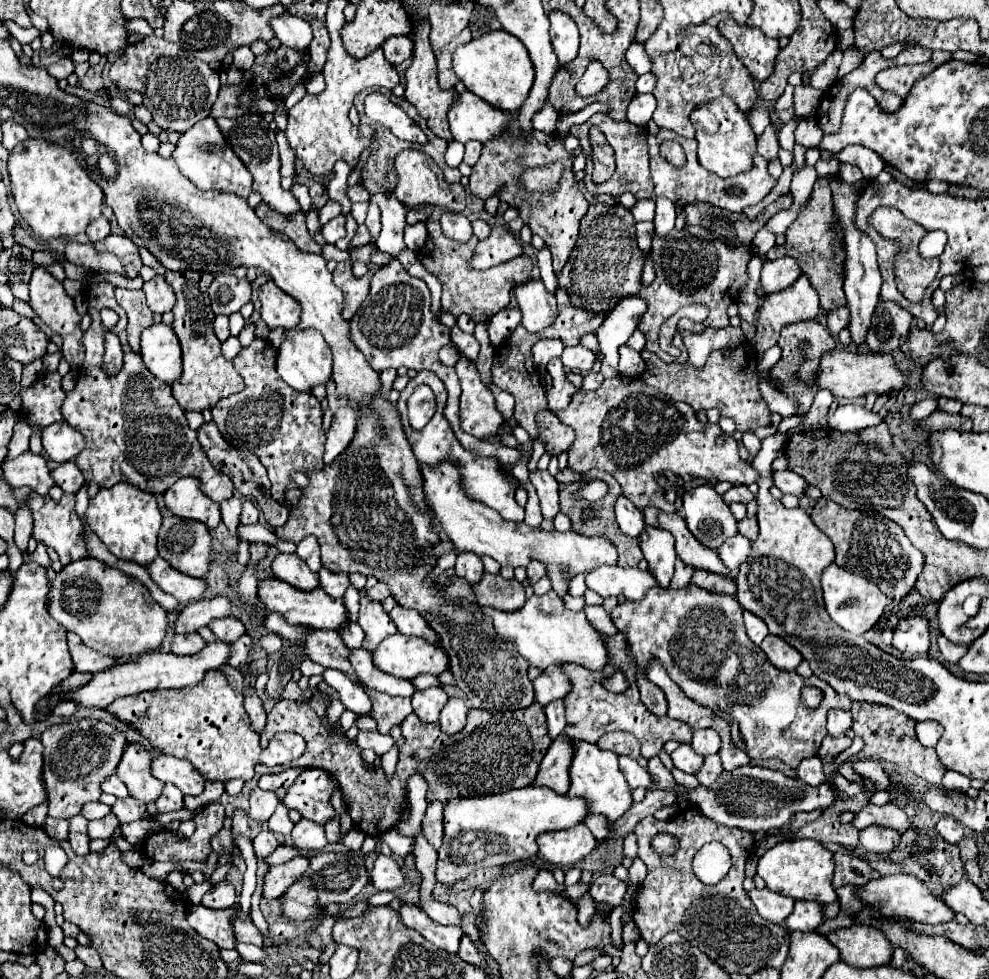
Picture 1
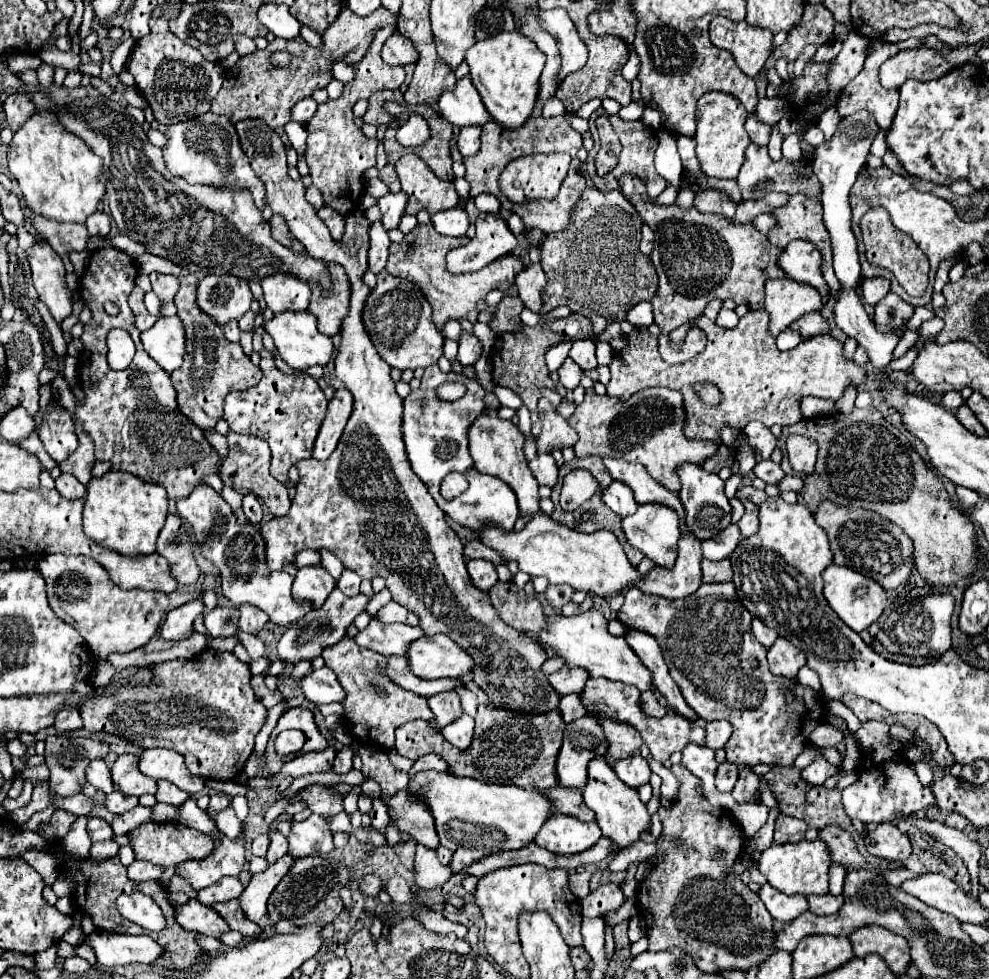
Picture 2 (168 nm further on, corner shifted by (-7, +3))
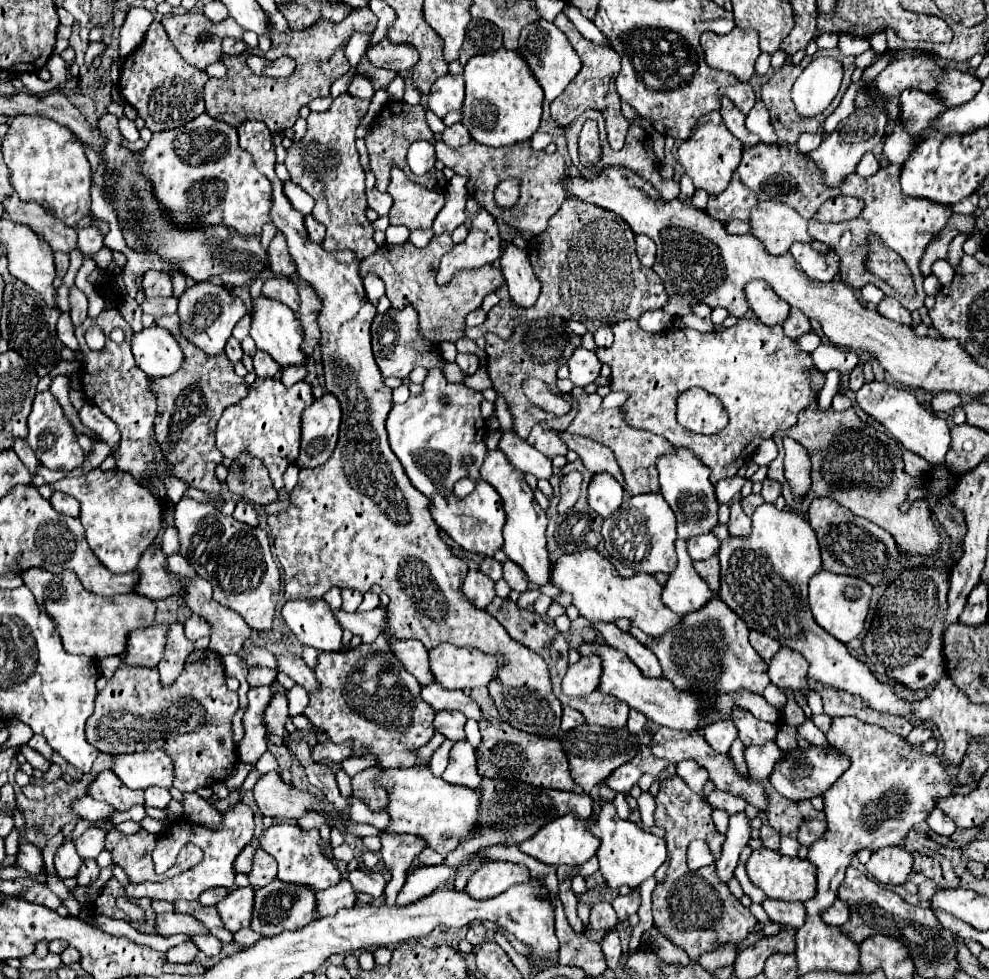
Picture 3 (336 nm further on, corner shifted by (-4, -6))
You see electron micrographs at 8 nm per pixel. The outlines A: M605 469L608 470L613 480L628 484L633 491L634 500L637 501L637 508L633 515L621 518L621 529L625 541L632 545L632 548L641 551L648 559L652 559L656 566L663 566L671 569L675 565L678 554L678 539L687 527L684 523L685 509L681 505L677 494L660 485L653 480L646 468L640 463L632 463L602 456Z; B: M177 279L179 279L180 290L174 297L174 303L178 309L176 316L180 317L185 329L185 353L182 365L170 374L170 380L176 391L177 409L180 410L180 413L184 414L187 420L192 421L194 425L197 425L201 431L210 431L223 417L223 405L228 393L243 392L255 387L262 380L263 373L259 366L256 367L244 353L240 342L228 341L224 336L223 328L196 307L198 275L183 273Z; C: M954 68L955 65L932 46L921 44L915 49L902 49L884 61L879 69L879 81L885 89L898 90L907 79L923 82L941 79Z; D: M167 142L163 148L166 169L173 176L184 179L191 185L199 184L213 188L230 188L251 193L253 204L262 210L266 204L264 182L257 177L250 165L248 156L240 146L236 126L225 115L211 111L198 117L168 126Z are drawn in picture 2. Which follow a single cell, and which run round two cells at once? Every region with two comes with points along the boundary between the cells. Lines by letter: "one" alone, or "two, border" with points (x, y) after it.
A: two, border (637, 504), (647, 501), (658, 501), (673, 508), (678, 515), (678, 528), (681, 533)
B: one
C: one
D: one

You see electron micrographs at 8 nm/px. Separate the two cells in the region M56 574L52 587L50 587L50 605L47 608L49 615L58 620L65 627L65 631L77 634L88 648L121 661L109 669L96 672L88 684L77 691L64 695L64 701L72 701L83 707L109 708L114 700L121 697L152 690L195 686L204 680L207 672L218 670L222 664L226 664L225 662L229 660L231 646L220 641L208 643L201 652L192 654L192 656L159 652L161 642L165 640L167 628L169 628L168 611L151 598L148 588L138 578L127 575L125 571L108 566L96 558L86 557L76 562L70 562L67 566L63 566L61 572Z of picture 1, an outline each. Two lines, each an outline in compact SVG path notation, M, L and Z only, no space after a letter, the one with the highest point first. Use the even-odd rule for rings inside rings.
M86 557L81 560L77 560L76 562L70 562L67 566L63 566L61 572L56 573L56 578L52 582L52 587L50 587L49 593L49 606L48 611L49 615L52 616L53 619L58 620L62 626L65 627L65 631L74 632L79 636L83 643L95 650L96 652L100 652L104 656L112 656L112 658L118 658L119 661L131 661L139 658L146 653L152 653L152 651L158 651L161 648L161 642L165 640L165 636L167 636L167 628L169 628L169 618L168 611L165 608L162 608L153 598L151 598L151 594L149 594L148 588L141 583L138 578L127 575L125 571L121 571L115 567L108 566L105 562L101 560L97 560L96 558Z
M220 641L208 643L201 652L192 654L192 656L152 651L152 653L146 653L135 660L123 660L109 669L96 672L88 684L77 691L68 692L68 695L64 695L63 700L72 701L83 707L109 708L114 700L121 697L152 690L195 686L204 680L207 672L218 670L222 664L226 664L230 654L230 644Z

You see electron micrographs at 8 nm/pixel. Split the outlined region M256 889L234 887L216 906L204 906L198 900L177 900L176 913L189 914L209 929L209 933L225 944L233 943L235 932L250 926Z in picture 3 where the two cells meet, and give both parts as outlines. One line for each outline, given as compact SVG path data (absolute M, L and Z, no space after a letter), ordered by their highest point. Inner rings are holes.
M253 886L234 887L222 902L216 904L223 925L230 932L250 926L256 889Z
M177 900L174 902L174 907L176 913L189 914L197 918L202 925L206 926L206 929L209 929L209 933L222 943L233 943L235 933L225 928L216 906L204 906L198 900Z

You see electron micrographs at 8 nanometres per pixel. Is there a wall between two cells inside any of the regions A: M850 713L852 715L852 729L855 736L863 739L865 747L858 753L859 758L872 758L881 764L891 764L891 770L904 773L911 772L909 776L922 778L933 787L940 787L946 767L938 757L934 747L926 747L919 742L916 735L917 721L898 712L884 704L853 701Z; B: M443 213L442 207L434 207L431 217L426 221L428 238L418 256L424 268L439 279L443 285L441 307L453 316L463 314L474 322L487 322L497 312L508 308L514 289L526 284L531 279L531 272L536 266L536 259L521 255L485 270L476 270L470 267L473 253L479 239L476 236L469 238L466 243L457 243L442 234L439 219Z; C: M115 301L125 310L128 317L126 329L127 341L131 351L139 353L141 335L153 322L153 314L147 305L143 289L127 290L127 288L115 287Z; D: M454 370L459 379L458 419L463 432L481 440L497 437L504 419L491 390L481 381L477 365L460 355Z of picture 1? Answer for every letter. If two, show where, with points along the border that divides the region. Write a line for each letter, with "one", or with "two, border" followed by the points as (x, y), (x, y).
A: one
B: one
C: one
D: one

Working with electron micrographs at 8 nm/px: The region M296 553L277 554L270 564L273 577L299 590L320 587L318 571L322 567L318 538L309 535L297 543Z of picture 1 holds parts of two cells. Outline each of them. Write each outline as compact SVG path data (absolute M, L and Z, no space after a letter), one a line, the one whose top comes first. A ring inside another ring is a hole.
M309 535L297 543L296 553L312 572L318 573L322 567L321 548L318 538Z
M279 553L272 563L270 570L273 570L273 577L277 580L305 591L320 587L318 573L312 572L297 553Z

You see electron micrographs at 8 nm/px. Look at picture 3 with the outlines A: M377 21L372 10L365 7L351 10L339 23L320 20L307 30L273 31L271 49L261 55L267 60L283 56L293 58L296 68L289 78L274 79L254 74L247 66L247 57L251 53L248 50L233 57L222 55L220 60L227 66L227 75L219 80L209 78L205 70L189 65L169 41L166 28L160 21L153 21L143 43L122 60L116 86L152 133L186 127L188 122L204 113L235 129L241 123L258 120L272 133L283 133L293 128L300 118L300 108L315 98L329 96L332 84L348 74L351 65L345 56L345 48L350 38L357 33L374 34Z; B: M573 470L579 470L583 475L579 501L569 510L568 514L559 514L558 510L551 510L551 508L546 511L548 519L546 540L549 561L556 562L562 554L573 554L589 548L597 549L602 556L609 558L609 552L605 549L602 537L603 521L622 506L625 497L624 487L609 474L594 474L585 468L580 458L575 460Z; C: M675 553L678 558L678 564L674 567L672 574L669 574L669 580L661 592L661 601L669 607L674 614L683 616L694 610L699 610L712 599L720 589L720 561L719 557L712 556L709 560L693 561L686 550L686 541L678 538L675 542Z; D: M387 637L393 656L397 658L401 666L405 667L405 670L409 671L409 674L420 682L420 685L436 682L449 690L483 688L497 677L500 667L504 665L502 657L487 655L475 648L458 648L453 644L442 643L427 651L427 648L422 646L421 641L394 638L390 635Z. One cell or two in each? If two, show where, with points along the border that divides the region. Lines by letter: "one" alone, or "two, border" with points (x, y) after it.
A: two, border (209, 78), (203, 87), (203, 101), (206, 112)
B: two, border (594, 474), (587, 487), (587, 502), (603, 519)
C: two, border (694, 561), (693, 566), (699, 577), (716, 593)
D: two, border (428, 651), (428, 663), (434, 681)

